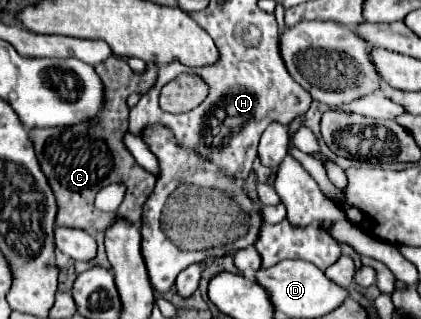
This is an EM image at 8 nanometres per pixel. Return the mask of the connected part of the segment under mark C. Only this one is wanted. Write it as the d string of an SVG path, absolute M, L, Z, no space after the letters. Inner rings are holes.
M110 55L104 63L98 63L94 67L98 71L98 77L104 85L104 107L102 111L92 119L84 121L72 127L54 127L54 129L32 129L30 141L34 145L38 165L42 173L46 175L50 189L56 197L58 215L56 225L60 227L76 227L84 231L104 231L114 219L110 219L108 213L102 213L94 207L96 193L114 183L124 181L128 187L124 203L122 203L122 217L130 223L138 223L142 217L142 207L154 189L156 177L150 175L146 169L142 169L130 151L126 151L122 143L122 135L128 129L128 107L126 97L130 93L148 93L150 87L154 87L158 67L154 63L146 65L144 73L134 73L126 59ZM118 139L120 139L120 153L118 153Z

